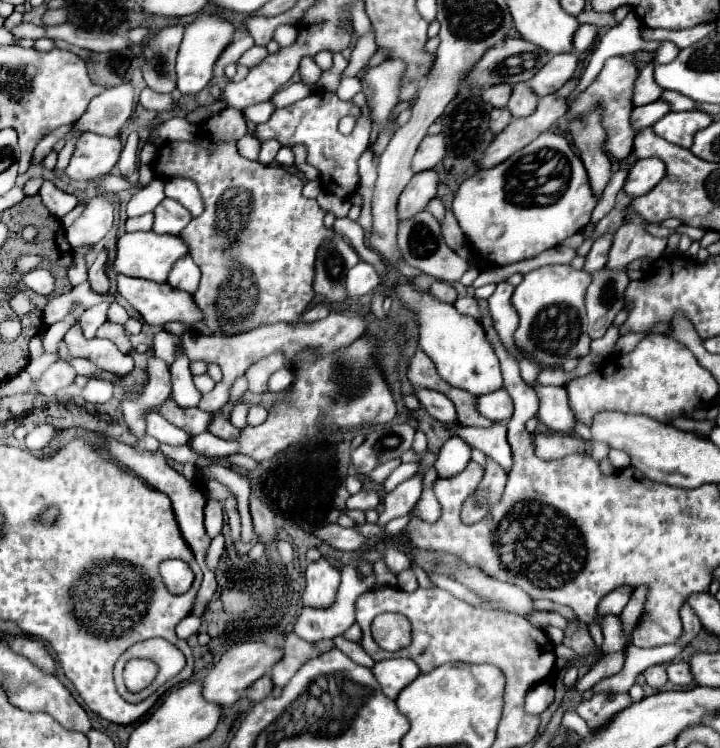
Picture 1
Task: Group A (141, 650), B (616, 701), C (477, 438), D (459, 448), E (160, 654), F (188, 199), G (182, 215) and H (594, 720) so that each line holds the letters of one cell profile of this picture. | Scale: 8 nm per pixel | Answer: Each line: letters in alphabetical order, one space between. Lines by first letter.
A E
B H
C
D
F
G

